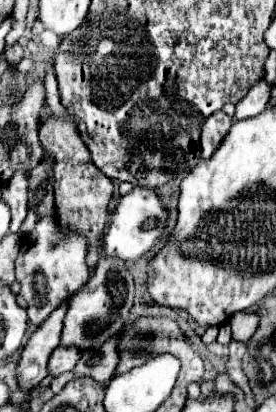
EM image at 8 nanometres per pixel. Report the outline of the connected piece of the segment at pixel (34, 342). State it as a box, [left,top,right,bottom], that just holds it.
[18,300,68,390]

